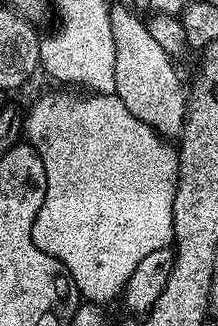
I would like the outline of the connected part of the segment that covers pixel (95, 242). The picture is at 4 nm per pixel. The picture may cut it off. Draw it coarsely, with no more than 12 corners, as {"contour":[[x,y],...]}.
{"contour":[[43,93],[33,243],[106,306],[175,236],[179,158],[114,95]]}

